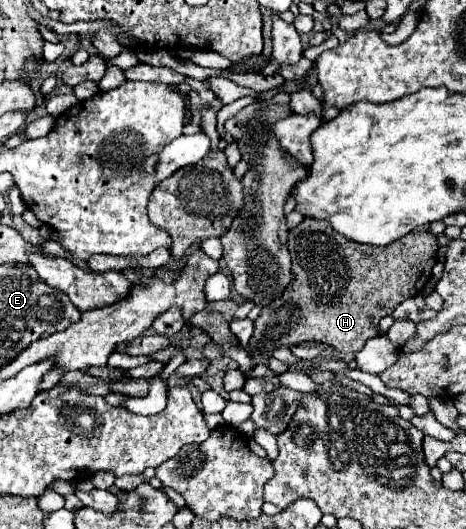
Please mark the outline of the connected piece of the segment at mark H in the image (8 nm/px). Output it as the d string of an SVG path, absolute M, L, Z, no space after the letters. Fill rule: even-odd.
M305 217L297 227L293 227L293 229L289 231L289 251L291 251L291 259L293 259L293 269L291 269L291 271L293 271L293 281L291 281L291 285L287 287L285 295L283 295L281 299L277 299L275 303L263 307L261 315L255 319L255 331L253 331L251 339L249 339L249 355L251 355L251 357L259 357L259 355L261 355L263 359L269 359L275 349L279 349L279 347L291 347L291 345L297 345L297 343L303 343L303 341L327 343L327 345L331 345L333 349L337 349L337 351L341 351L341 353L349 353L349 355L361 351L363 345L377 335L377 323L379 323L385 315L391 315L393 309L395 309L401 301L405 301L405 299L415 297L415 295L421 293L421 289L425 287L425 283L431 279L431 269L433 269L433 265L435 265L435 261L437 261L437 249L439 249L437 237L435 237L433 233L429 233L429 231L411 231L409 235L405 235L405 237L399 239L399 241L395 241L393 245L375 247L375 245L353 243L353 241L345 239L341 233L333 231L333 229L329 227L329 223L325 223L325 221L321 221L321 219L309 219L309 217Z

